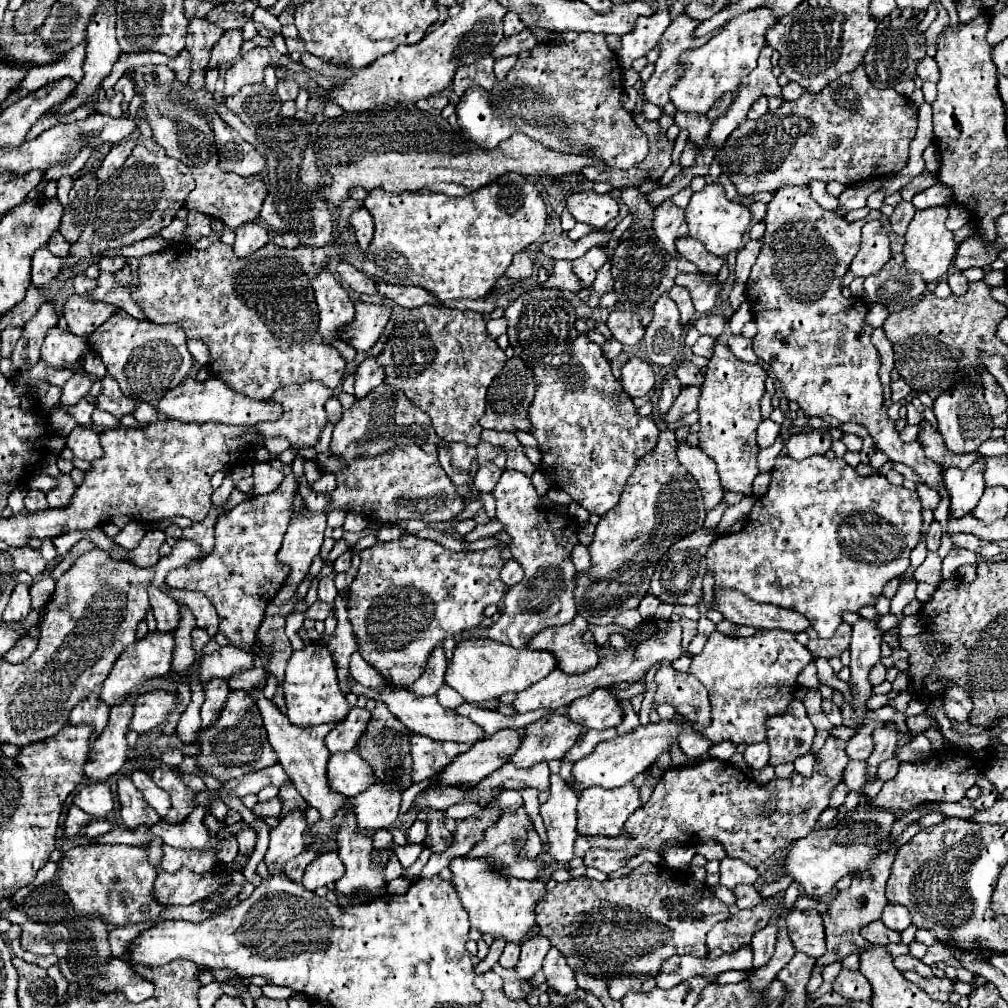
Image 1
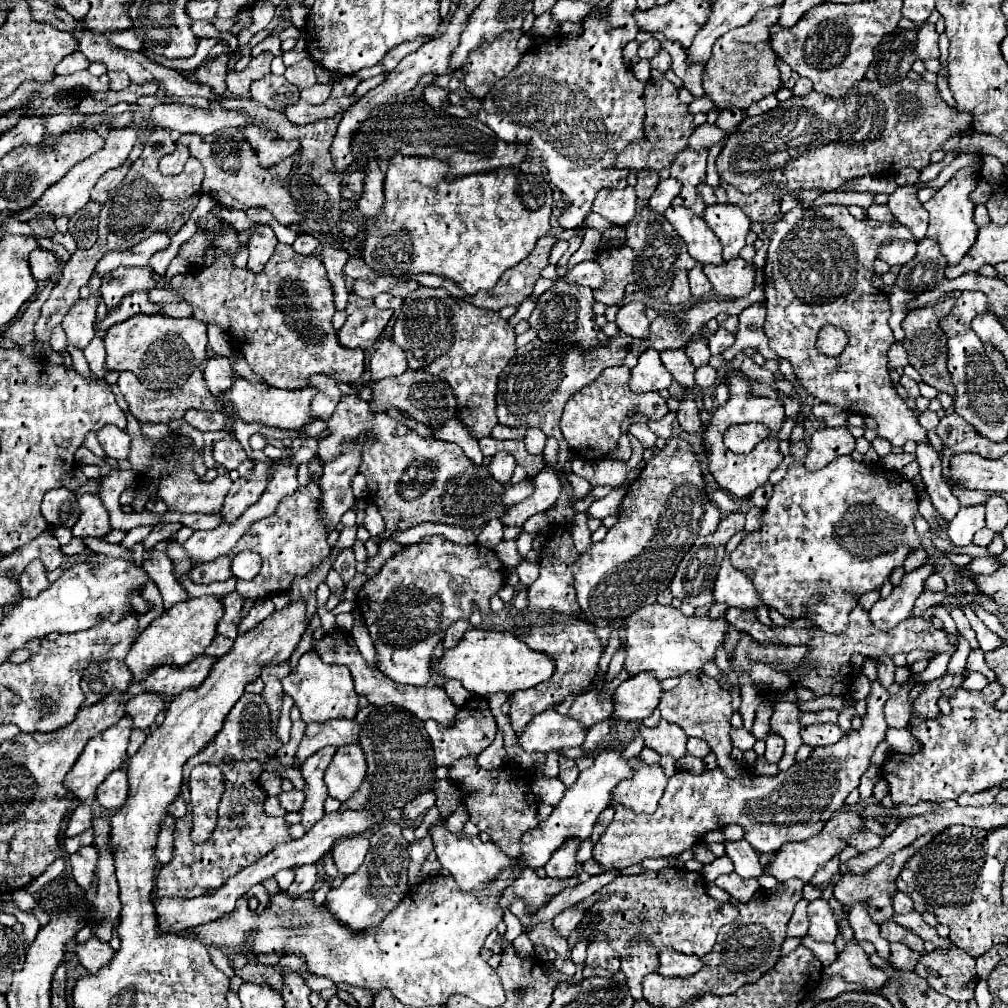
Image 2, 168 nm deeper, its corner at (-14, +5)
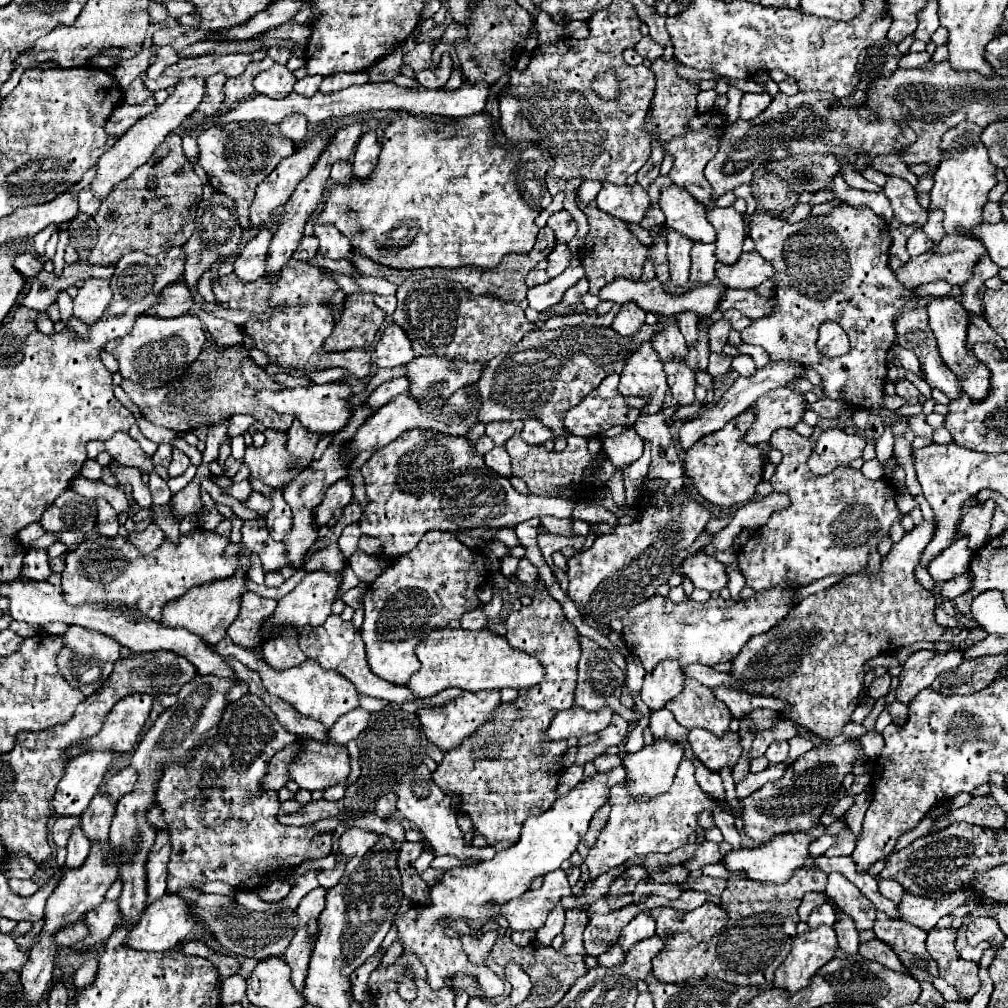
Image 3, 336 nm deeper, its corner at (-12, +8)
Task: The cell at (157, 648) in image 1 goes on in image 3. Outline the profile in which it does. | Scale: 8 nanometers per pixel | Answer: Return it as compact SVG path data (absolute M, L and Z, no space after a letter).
M235 571L235 575L229 579L221 579L213 585L195 587L193 591L187 591L183 597L179 597L179 599L167 603L167 607L163 607L161 625L183 627L183 629L199 635L207 645L219 643L223 639L229 623L233 623L233 619L237 617L239 595L245 593L245 587L243 587L245 575L247 575L245 571Z

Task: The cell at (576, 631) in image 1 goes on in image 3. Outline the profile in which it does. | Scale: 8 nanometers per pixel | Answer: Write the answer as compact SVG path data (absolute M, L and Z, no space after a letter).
M541 591L539 595L533 595L531 605L523 605L519 611L511 611L507 621L507 641L525 651L535 655L541 665L545 667L545 679L537 685L521 693L515 701L511 703L501 703L497 707L497 715L489 727L483 727L477 731L475 739L467 739L459 751L451 751L449 755L443 757L441 765L433 771L433 781L435 785L449 795L453 809L457 813L465 813L471 817L473 827L477 833L481 833L487 839L487 845L495 845L501 841L517 843L521 823L525 823L527 817L539 815L547 811L555 803L555 787L559 783L559 777L563 773L561 765L561 755L567 749L565 741L547 741L545 739L545 727L549 727L549 719L559 709L571 709L573 707L573 697L575 697L575 687L577 687L577 663L581 657L581 635L573 623L567 621L563 615L561 603L555 601L549 591Z

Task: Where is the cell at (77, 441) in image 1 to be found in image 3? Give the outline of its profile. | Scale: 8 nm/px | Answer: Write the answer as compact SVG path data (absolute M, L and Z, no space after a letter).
M117 433L111 439L105 441L105 451L111 453L111 457L127 467L137 467L141 469L141 473L149 473L153 471L151 459L141 451L139 443L133 441L127 433Z

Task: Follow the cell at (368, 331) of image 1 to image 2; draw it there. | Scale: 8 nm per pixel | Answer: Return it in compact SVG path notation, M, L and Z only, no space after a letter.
M351 294L347 304L347 322L343 324L341 332L337 332L337 340L345 348L371 348L375 340L381 336L383 328L387 326L393 310L379 310L377 306L363 306L359 308L355 300L359 296Z

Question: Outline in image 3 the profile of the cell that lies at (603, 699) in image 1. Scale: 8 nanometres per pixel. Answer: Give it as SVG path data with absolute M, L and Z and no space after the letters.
M673 661L659 663L651 673L643 679L641 699L651 711L663 709L667 699L673 699L683 689L683 669Z

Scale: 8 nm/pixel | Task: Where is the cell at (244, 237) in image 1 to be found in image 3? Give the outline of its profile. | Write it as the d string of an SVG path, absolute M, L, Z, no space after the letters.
M259 227L257 235L245 243L241 253L235 257L235 275L243 281L255 281L265 273L269 243L273 239L273 231L269 227Z

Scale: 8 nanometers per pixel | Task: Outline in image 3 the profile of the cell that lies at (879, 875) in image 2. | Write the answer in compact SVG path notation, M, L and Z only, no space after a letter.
M973 797L969 805L955 811L947 811L943 817L935 819L931 833L937 833L949 827L949 823L957 823L957 821L967 821L971 825L999 829L999 827L1005 827L1007 815L1001 811L1001 807L997 805L993 797Z

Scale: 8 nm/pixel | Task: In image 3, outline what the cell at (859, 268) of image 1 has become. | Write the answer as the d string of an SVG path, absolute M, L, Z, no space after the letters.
M915 231L907 239L907 251L909 251L911 257L917 257L917 255L929 251L929 237L925 235L925 231Z

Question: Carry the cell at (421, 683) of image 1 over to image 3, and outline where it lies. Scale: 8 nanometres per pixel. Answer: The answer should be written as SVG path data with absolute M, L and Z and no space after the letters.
M481 609L469 611L469 613L465 613L465 615L461 617L461 627L463 627L463 629L483 629L485 623L487 623L487 617L483 615Z

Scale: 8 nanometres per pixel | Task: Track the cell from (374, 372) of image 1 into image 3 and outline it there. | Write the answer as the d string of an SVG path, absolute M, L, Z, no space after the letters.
M395 323L387 325L381 339L375 345L375 365L377 367L399 367L413 359L411 343L407 335Z

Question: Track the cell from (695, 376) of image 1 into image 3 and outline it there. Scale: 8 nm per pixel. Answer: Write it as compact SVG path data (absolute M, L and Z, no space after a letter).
M685 311L685 313L679 313L677 315L677 323L679 323L679 329L687 341L687 347L691 347L695 341L697 341L697 335L699 335L699 317L691 311Z

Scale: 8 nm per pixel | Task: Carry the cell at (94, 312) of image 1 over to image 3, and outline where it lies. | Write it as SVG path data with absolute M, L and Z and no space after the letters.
M171 283L161 291L159 303L149 309L149 315L155 317L179 317L185 315L191 307L189 289L181 283Z

